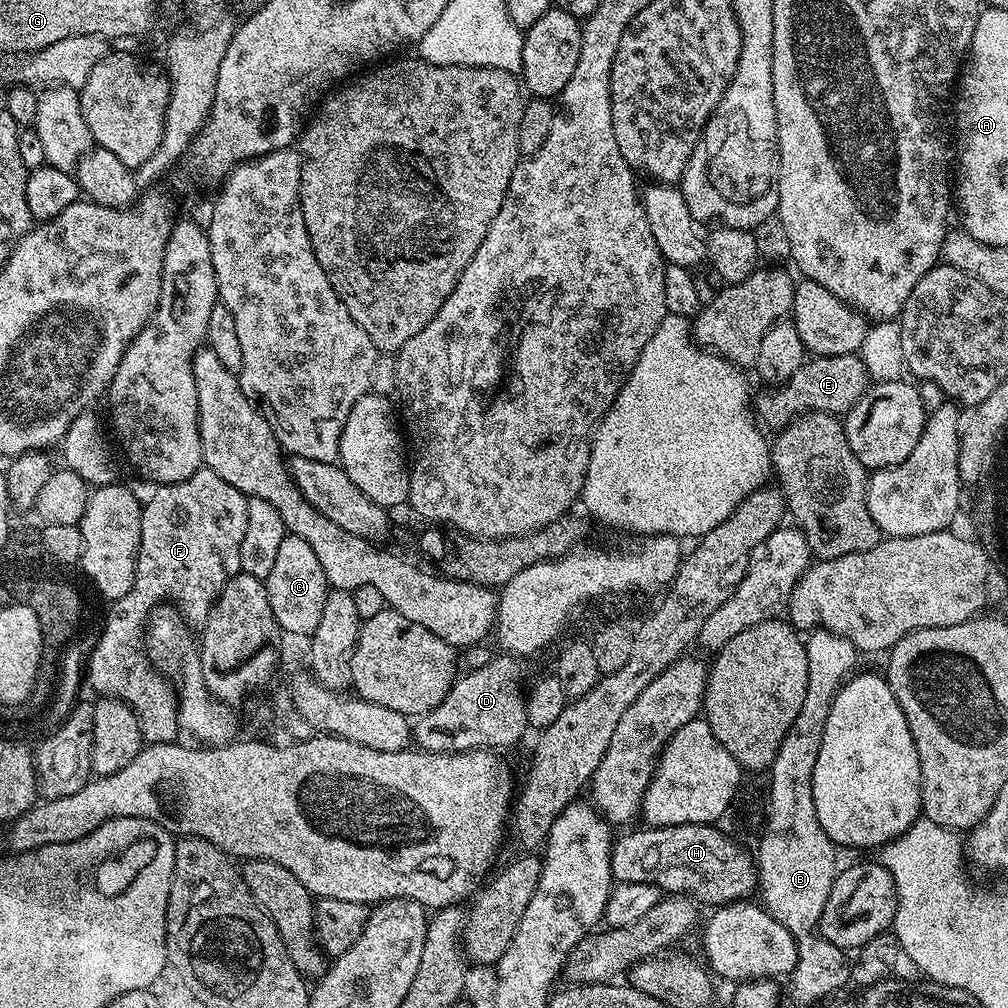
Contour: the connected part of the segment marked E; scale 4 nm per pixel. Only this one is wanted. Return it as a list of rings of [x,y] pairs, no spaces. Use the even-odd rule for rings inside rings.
[[[859,355],[817,356],[809,359],[795,374],[775,390],[754,400],[754,416],[765,429],[783,430],[805,412],[846,414],[870,387],[867,366]]]

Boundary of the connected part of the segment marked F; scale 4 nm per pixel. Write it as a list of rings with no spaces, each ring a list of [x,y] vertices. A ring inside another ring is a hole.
[[[202,466],[190,478],[177,484],[161,484],[149,500],[143,501],[140,510],[140,549],[136,555],[134,582],[122,598],[111,601],[108,617],[99,629],[99,640],[86,665],[86,680],[104,698],[128,704],[140,723],[145,745],[170,744],[181,735],[180,706],[176,689],[167,676],[150,663],[142,645],[146,640],[148,618],[165,602],[175,606],[185,621],[192,626],[202,626],[208,620],[220,591],[233,576],[239,576],[242,534],[246,534],[246,506],[249,497],[239,492],[230,482],[218,478],[214,470]]]

